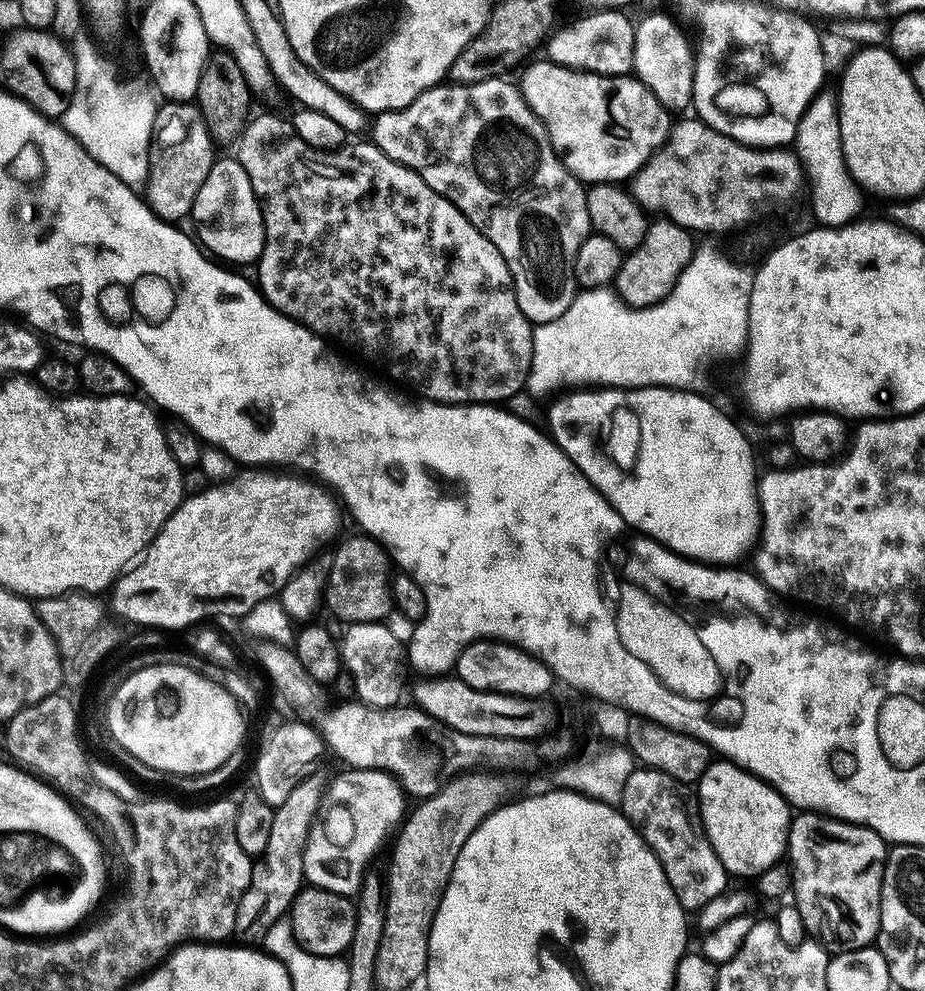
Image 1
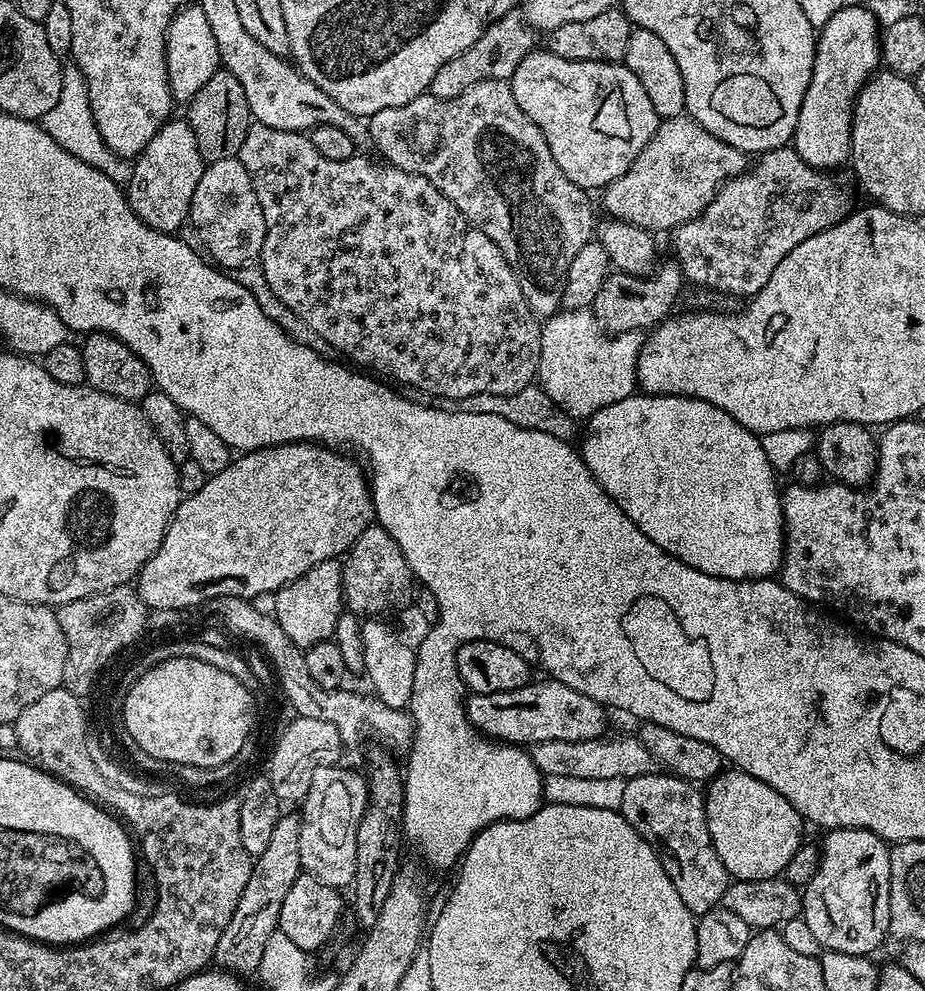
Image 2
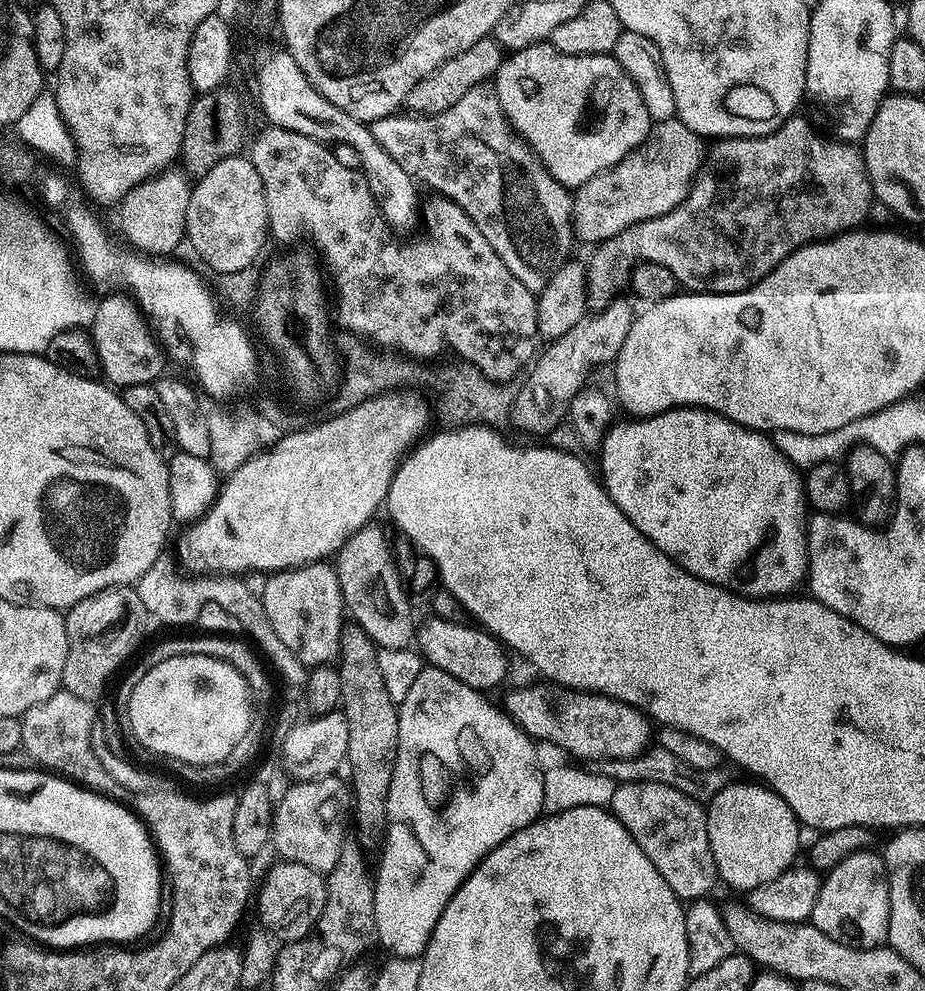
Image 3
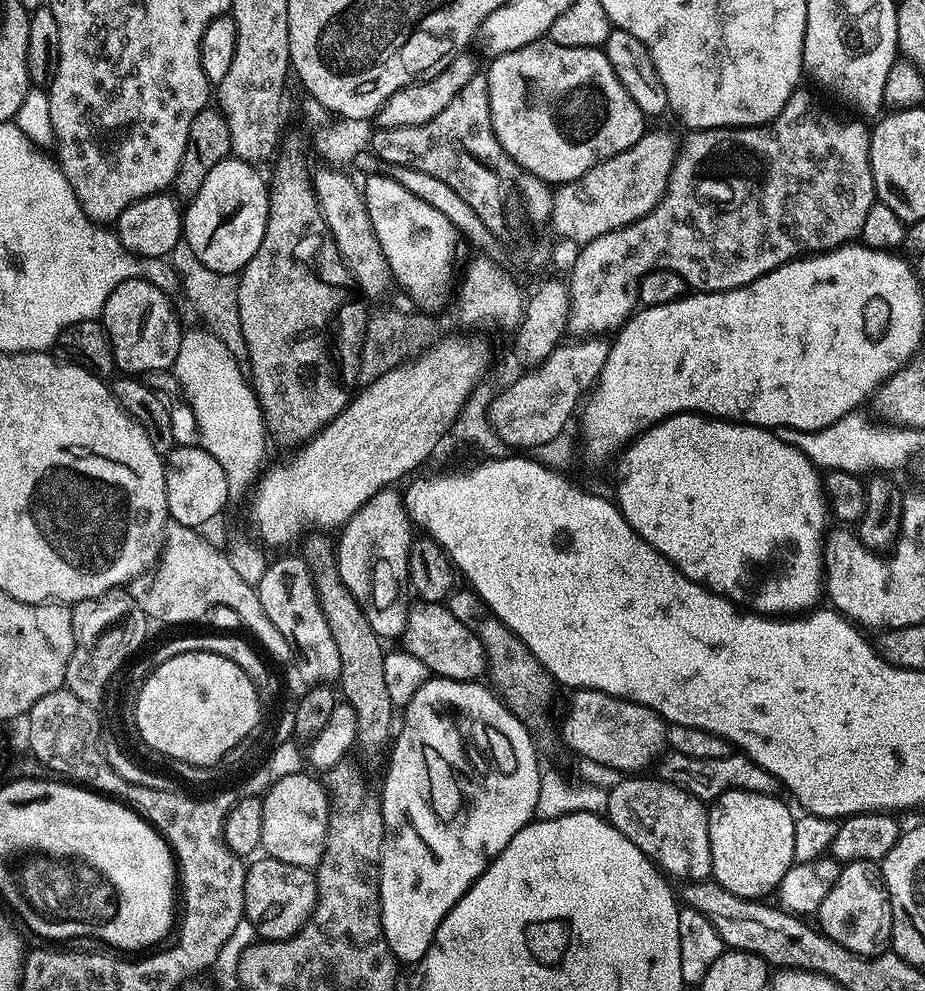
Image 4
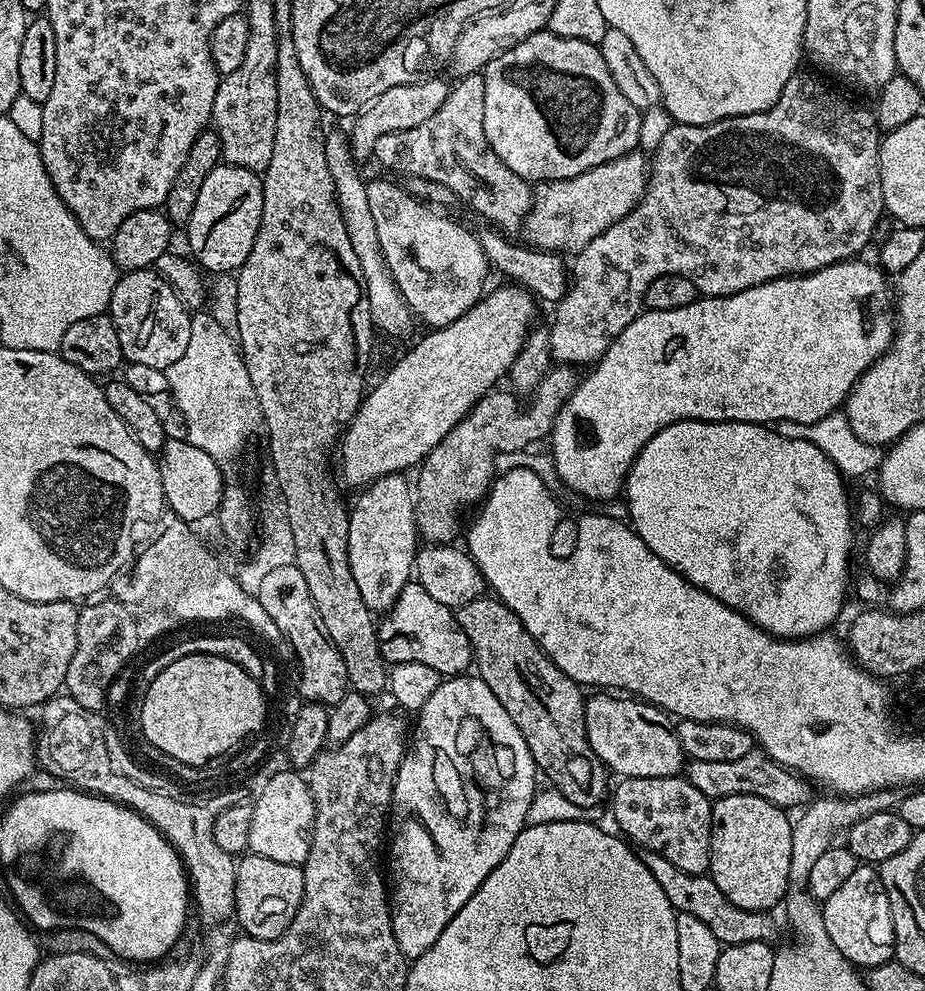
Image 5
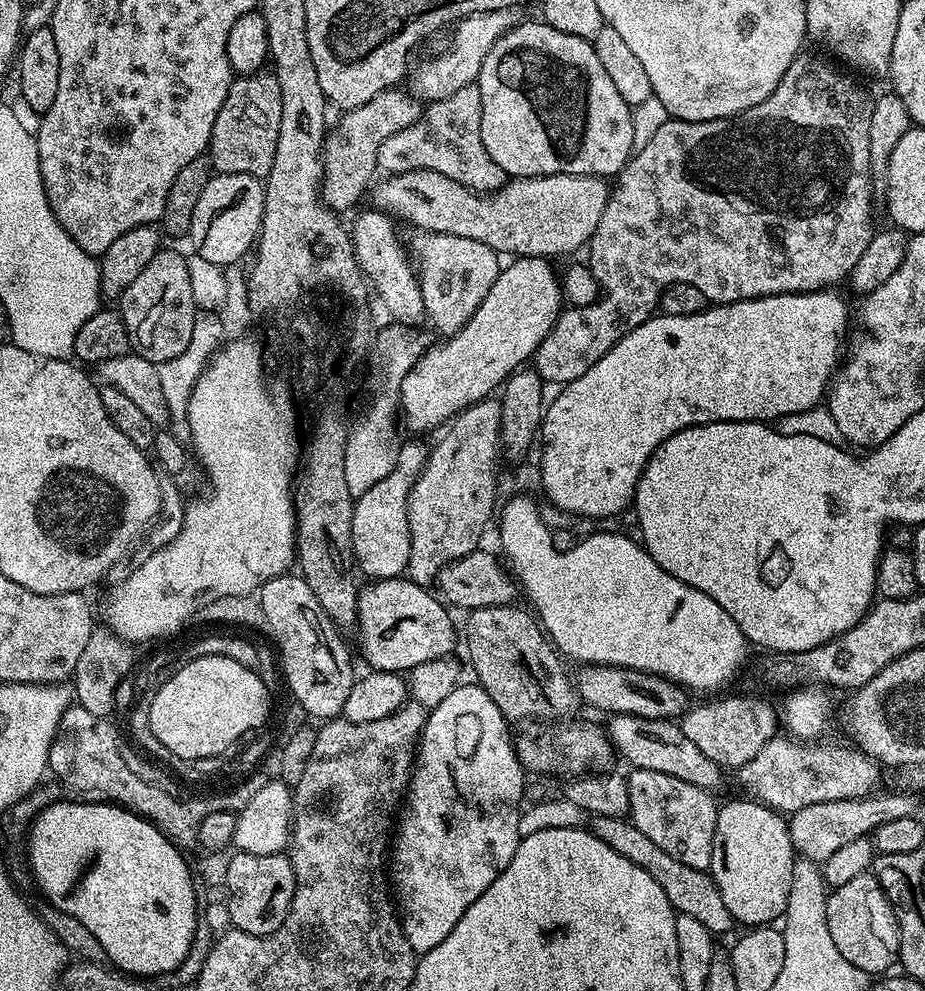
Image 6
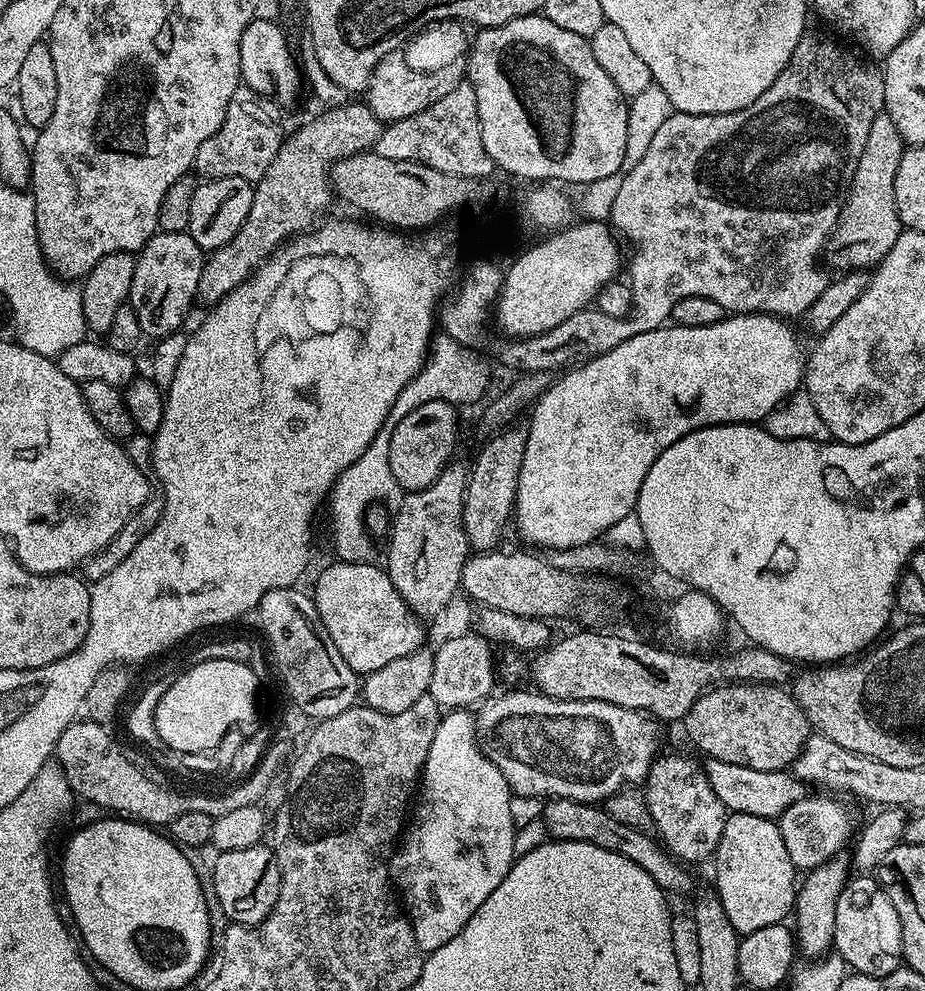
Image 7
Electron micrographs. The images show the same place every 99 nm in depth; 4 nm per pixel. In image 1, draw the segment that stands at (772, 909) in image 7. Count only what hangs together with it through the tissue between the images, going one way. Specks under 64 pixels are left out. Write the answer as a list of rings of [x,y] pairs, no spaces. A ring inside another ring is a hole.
[[[713,759],[698,781],[698,815],[714,854],[733,877],[758,878],[770,866],[781,863],[788,851],[788,827],[793,809],[765,780],[760,780],[731,760]]]

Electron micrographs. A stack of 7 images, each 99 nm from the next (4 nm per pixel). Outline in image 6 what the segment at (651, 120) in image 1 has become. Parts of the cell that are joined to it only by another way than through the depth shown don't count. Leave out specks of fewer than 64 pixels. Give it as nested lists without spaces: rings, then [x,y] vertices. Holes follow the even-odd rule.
[[[521,22],[494,42],[486,62],[482,62],[478,83],[482,94],[482,142],[490,158],[509,177],[582,174],[612,178],[634,155],[632,108],[598,62],[593,41],[562,34],[562,30],[543,22]]]

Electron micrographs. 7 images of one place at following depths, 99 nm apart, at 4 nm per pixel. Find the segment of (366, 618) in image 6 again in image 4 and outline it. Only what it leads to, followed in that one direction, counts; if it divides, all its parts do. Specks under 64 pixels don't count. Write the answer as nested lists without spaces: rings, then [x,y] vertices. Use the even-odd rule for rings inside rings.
[[[443,603],[416,604],[408,609],[408,626],[402,637],[403,647],[414,654],[426,667],[429,673],[445,676],[448,680],[476,682],[482,674],[489,671],[489,659],[475,631],[454,618],[454,615]]]

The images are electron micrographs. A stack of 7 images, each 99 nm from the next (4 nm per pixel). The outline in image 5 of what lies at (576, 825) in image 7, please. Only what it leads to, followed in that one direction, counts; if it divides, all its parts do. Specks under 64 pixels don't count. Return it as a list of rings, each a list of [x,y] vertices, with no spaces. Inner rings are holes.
[[[641,851],[639,853],[641,862],[654,874],[658,886],[662,886],[662,891],[666,898],[670,898],[670,906],[682,914],[690,914],[693,918],[698,918],[714,930],[714,938],[720,940],[721,945],[741,944],[742,942],[758,942],[759,940],[771,941],[772,937],[772,920],[768,912],[747,912],[722,894],[718,886],[712,880],[711,875],[705,874],[686,874],[686,870],[678,870],[674,862],[666,862],[662,854]]]

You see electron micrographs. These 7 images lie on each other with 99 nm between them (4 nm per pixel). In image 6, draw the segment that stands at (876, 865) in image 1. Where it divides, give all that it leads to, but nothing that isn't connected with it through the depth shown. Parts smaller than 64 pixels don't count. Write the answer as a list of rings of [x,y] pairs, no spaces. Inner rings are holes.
[[[871,871],[858,874],[858,878],[846,882],[846,886],[838,886],[829,891],[826,926],[830,926],[830,938],[834,938],[834,946],[838,946],[842,958],[846,958],[850,966],[858,966],[858,970],[869,974],[884,974],[891,969],[888,968],[891,964],[897,963],[900,927],[896,924],[892,903]]]

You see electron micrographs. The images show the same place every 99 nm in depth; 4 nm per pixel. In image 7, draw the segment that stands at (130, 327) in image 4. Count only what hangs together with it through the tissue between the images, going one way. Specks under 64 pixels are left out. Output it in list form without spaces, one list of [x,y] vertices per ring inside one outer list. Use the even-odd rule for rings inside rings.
[[[157,231],[156,235],[148,241],[148,244],[140,249],[136,256],[134,266],[134,282],[130,282],[130,294],[127,303],[131,304],[134,314],[138,314],[138,326],[142,326],[145,337],[155,338],[175,337],[176,331],[184,324],[192,303],[197,303],[198,278],[202,278],[202,266],[206,259],[204,249],[194,242],[194,238],[186,232],[162,232]]]

